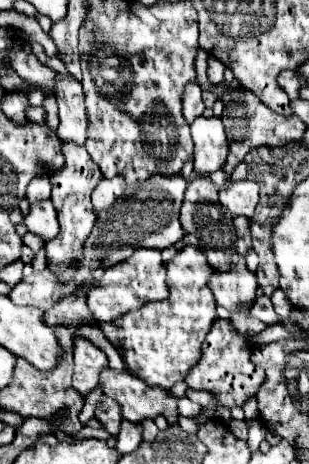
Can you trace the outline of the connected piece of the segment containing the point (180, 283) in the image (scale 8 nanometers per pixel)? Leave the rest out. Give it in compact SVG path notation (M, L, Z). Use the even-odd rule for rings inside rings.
M184 246L166 264L166 270L170 290L166 300L144 304L138 310L118 316L114 322L102 322L100 328L114 346L120 346L130 374L138 376L152 388L158 386L170 390L176 382L182 382L190 368L200 360L202 342L216 318L216 302L206 286L214 270L202 250Z

